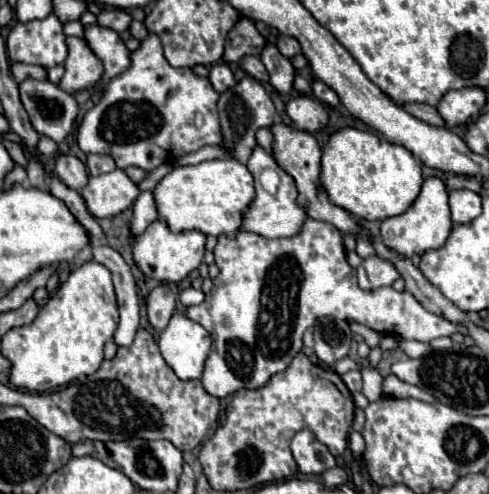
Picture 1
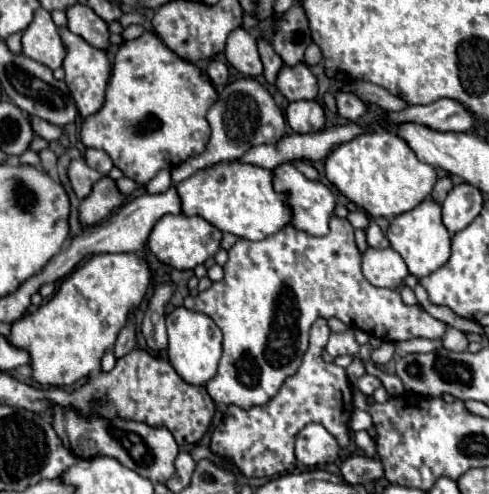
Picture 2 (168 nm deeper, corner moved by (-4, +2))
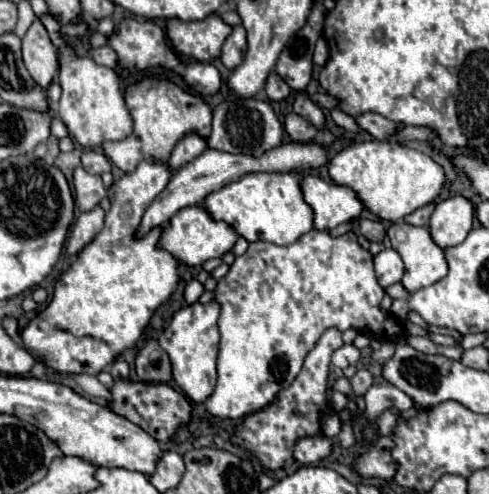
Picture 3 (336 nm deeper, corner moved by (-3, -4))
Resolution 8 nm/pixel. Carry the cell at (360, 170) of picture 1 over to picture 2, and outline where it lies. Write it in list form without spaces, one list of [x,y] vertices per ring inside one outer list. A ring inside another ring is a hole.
[[[371,131],[355,137],[355,141],[349,141],[347,145],[335,147],[325,159],[325,175],[329,183],[335,185],[337,191],[341,191],[347,199],[351,199],[361,209],[365,209],[371,217],[395,217],[415,209],[421,201],[425,201],[431,195],[433,185],[437,181],[435,167],[419,161],[417,155],[407,145],[407,141],[391,131]]]

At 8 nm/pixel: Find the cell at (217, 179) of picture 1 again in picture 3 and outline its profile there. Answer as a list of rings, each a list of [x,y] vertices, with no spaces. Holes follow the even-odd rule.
[[[250,173],[242,179],[214,191],[202,203],[214,221],[224,221],[248,243],[270,241],[276,245],[294,243],[312,229],[312,209],[300,191],[298,173]]]

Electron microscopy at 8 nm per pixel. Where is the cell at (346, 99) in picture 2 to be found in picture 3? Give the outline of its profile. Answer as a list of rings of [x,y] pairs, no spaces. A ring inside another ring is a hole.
[[[366,113],[366,115],[358,115],[356,117],[358,127],[362,127],[364,131],[368,131],[372,137],[376,139],[390,139],[390,135],[394,133],[396,125],[394,121],[378,115],[378,113]]]

